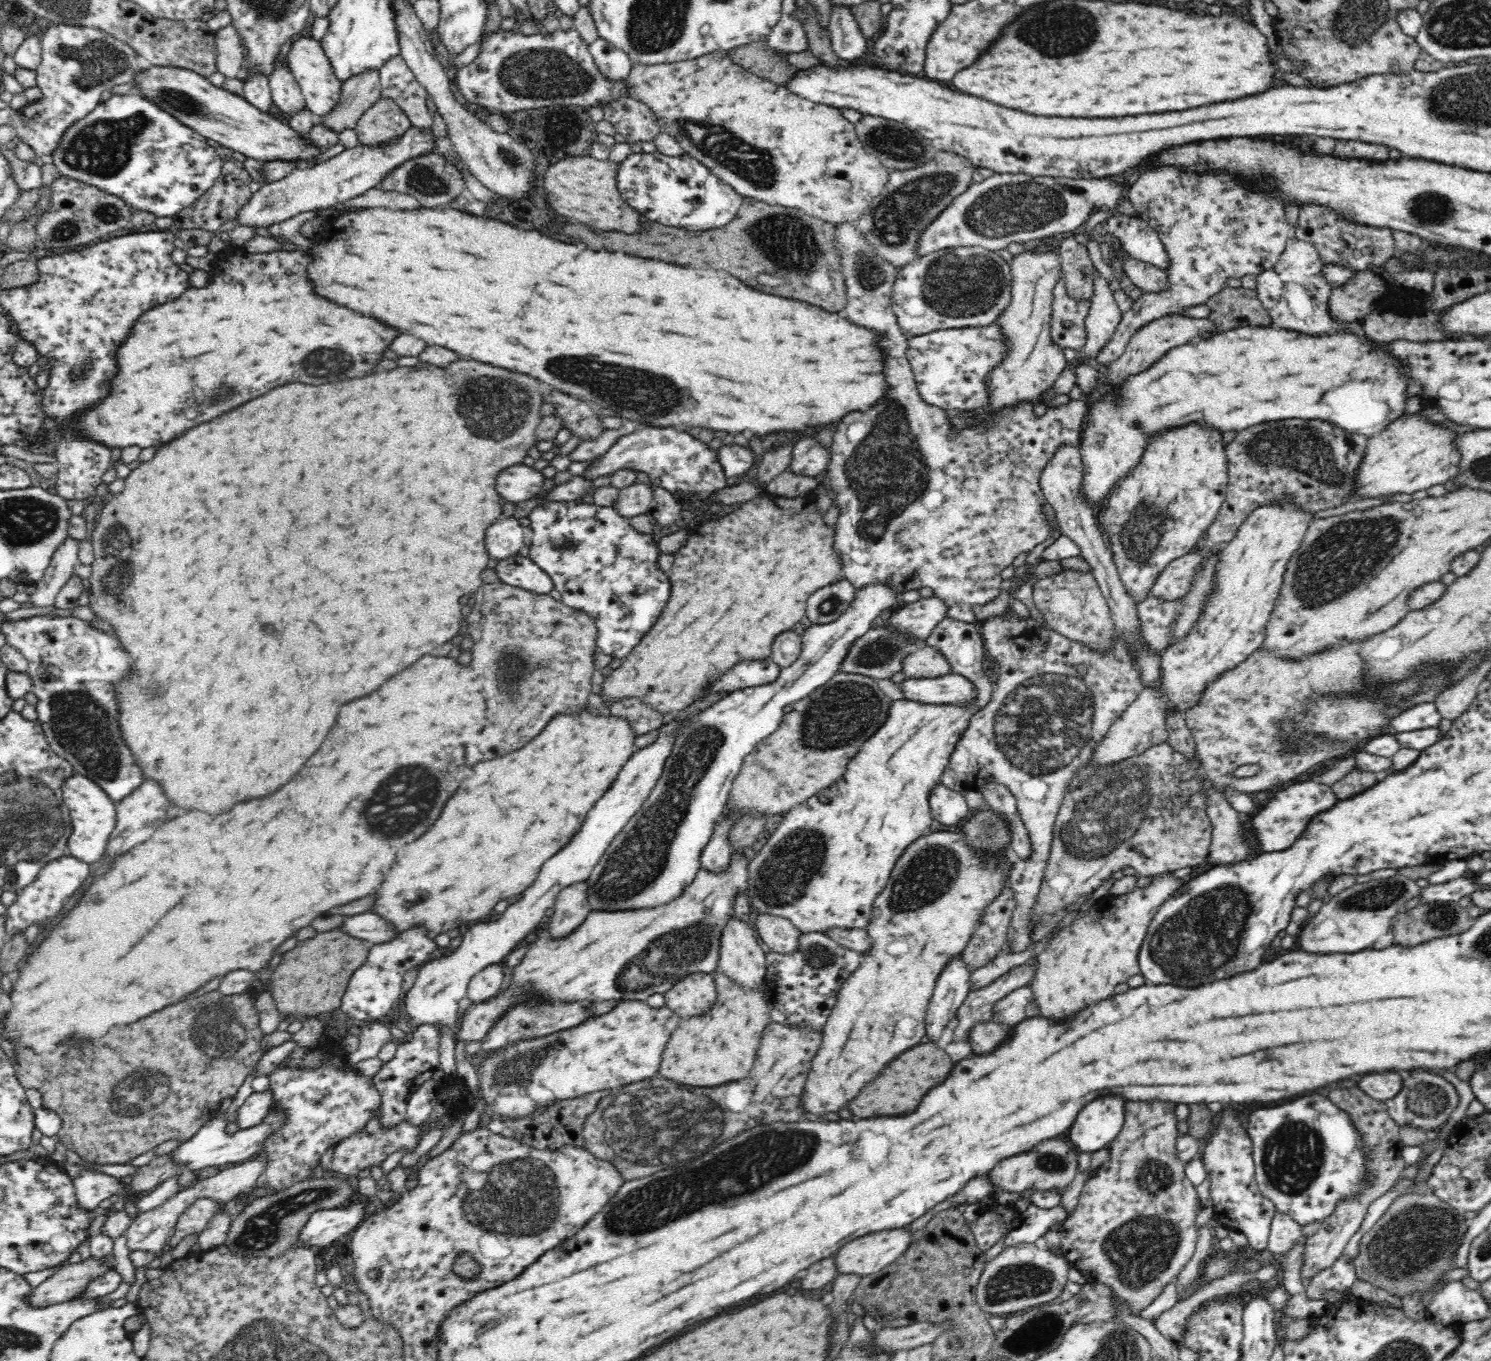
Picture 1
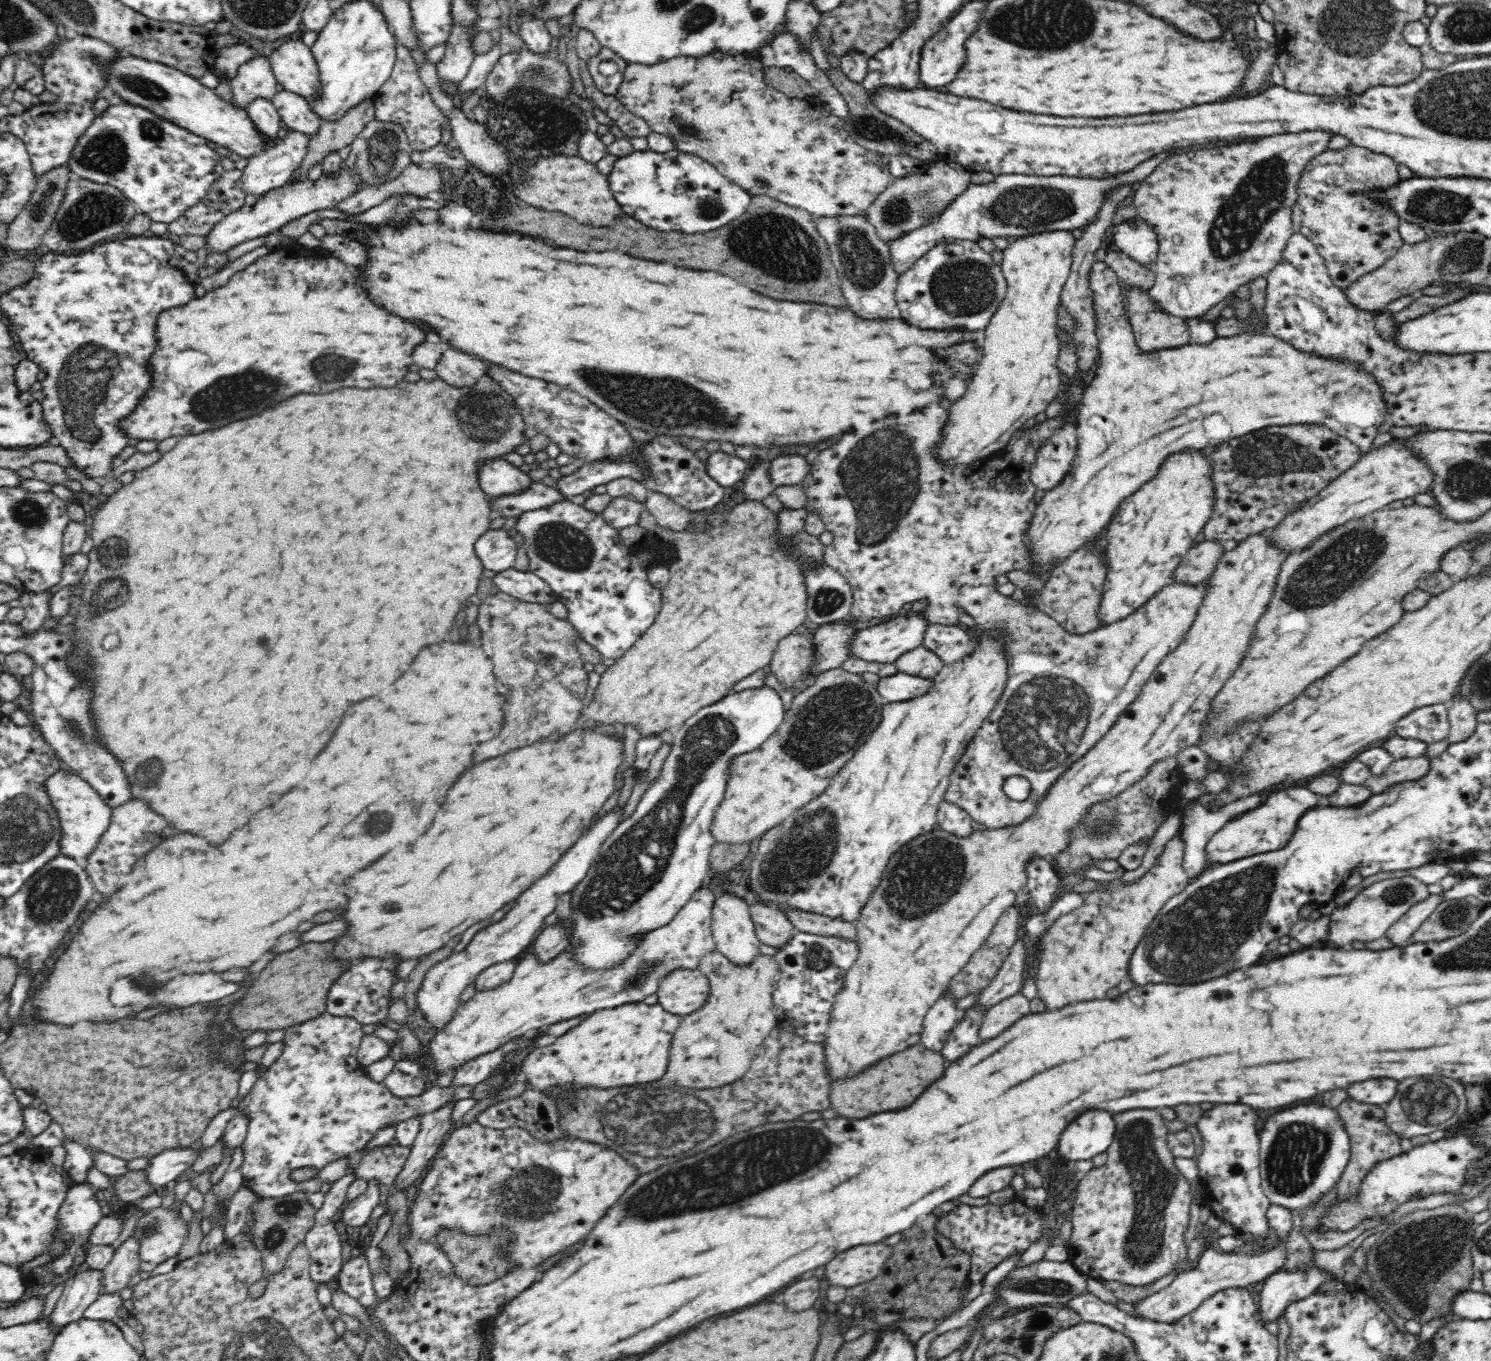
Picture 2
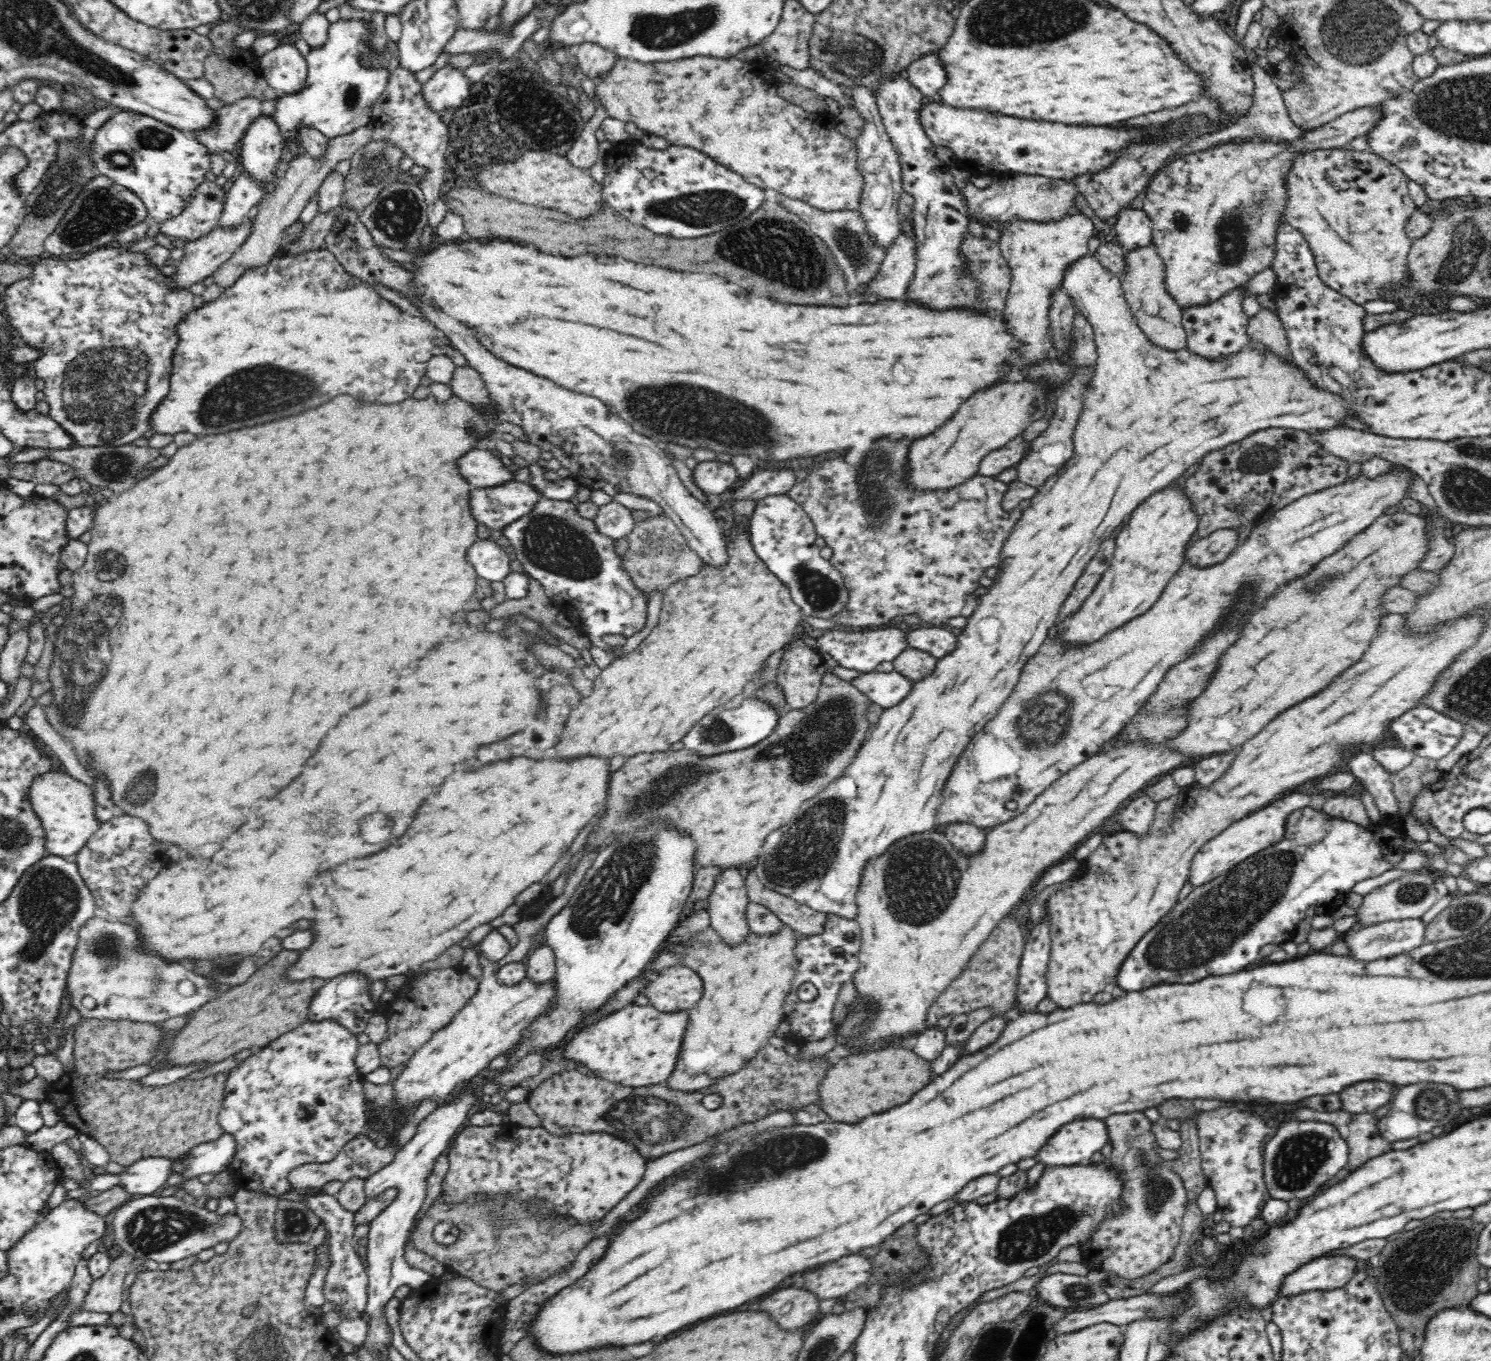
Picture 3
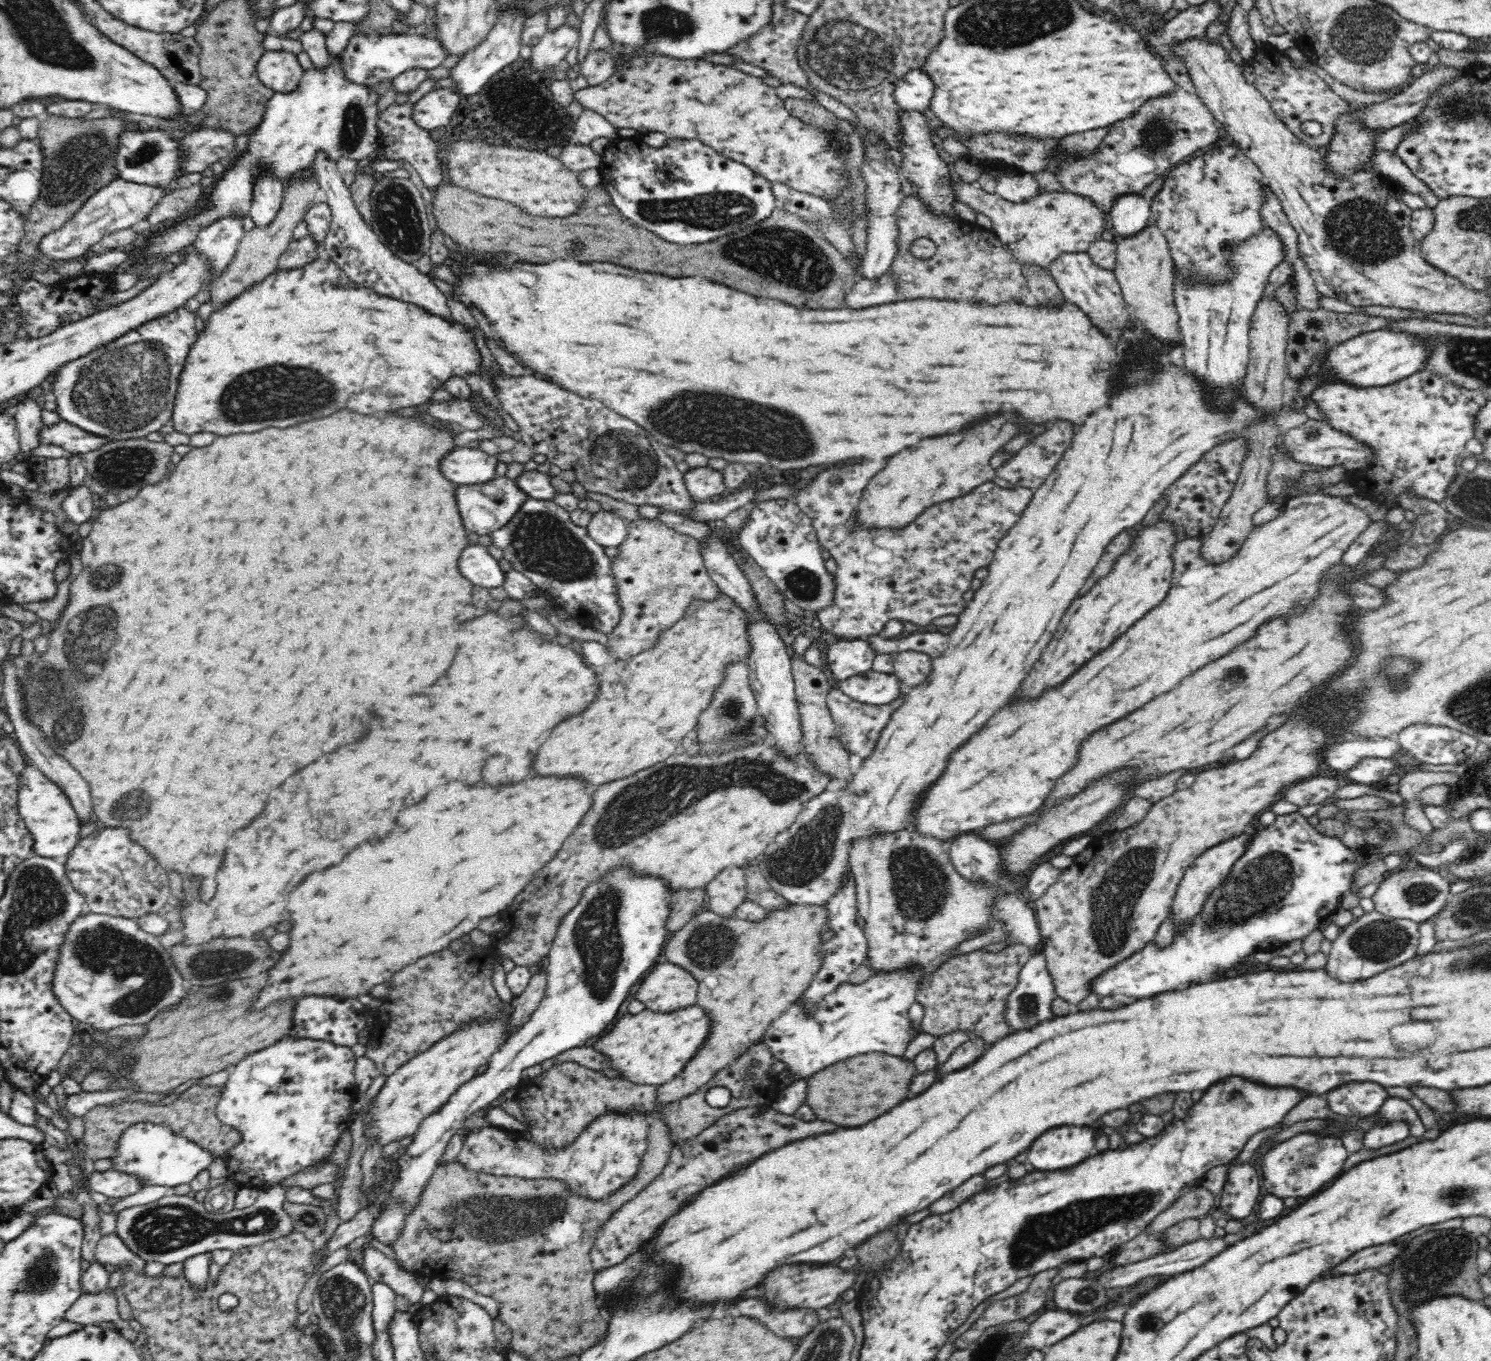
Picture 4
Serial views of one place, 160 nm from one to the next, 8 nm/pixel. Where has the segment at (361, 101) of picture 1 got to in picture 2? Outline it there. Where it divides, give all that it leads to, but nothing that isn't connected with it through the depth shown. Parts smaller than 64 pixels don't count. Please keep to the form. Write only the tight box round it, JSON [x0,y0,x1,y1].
[288,99,375,184]

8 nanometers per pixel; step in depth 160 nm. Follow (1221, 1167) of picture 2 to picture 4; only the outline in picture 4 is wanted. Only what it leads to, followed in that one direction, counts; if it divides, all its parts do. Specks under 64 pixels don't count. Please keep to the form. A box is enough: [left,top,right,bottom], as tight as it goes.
[1218,1164,1260,1221]

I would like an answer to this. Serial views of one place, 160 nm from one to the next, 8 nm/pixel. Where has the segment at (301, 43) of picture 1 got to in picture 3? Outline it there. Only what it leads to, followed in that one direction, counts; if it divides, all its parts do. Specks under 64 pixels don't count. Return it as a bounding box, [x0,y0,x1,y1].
[258,44,308,96]

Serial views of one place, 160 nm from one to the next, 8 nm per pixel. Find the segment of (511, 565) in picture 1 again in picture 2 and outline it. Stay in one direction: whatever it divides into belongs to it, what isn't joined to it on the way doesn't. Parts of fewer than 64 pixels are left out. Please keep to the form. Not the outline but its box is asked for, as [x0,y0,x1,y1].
[493,567,557,604]

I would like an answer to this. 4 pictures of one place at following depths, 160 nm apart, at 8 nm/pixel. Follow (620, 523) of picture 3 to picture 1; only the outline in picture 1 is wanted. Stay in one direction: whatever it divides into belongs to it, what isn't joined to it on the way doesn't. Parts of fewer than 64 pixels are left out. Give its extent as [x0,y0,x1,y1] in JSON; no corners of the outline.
[612,481,652,519]

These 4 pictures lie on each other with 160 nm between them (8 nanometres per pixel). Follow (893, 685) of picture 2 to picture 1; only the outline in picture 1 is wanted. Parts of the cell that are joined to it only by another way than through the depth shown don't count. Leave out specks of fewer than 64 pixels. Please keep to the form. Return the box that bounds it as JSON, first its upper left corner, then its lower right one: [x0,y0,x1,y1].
[897,672,974,704]

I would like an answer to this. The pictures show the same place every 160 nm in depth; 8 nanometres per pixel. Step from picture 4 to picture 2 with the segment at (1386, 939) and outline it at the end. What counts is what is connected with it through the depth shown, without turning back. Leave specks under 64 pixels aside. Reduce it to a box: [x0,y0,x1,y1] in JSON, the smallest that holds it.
[1384,894,1443,947]

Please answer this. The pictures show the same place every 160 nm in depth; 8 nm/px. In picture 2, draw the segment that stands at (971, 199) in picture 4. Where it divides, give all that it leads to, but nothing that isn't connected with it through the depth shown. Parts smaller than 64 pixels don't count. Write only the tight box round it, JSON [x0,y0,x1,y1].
[935,230,1076,469]

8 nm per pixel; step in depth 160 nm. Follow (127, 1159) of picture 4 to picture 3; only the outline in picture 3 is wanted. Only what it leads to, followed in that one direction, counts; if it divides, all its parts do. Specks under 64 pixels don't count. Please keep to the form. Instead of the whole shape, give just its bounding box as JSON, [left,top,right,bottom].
[168,1133,236,1178]

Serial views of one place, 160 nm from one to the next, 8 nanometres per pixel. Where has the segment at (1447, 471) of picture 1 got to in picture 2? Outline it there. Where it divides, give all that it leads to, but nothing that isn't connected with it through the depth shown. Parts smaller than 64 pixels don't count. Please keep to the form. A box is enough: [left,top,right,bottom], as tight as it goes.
[1263,439,1434,556]

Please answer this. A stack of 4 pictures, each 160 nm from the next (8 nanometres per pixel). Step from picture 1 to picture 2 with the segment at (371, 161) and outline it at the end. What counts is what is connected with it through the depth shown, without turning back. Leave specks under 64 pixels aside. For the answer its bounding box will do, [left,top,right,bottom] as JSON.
[204,169,361,256]

